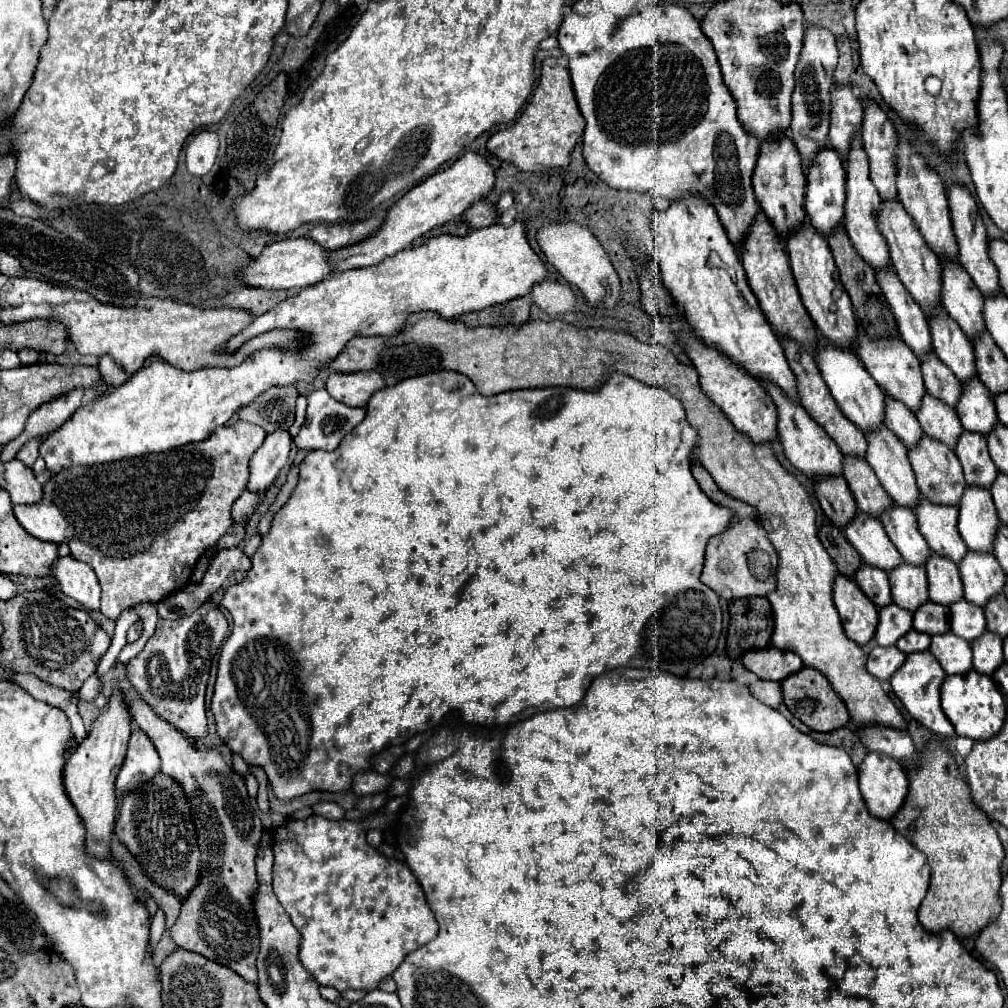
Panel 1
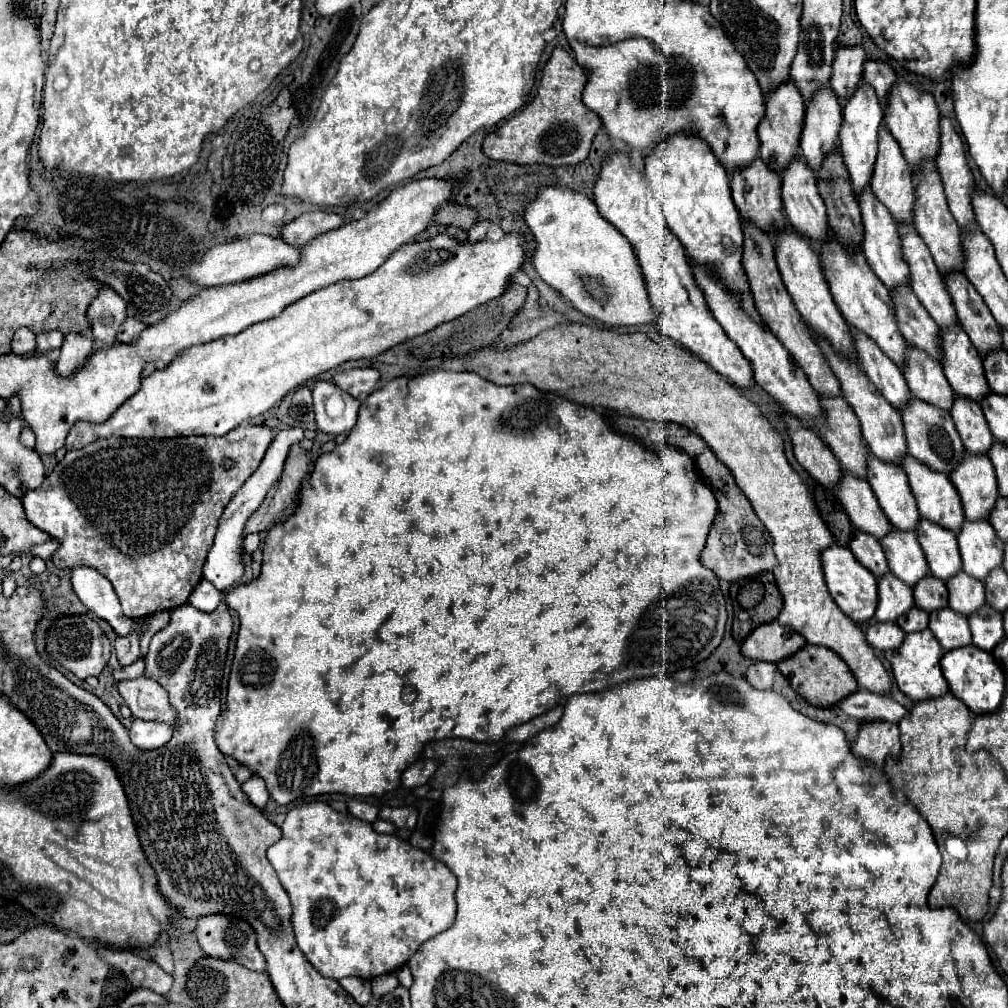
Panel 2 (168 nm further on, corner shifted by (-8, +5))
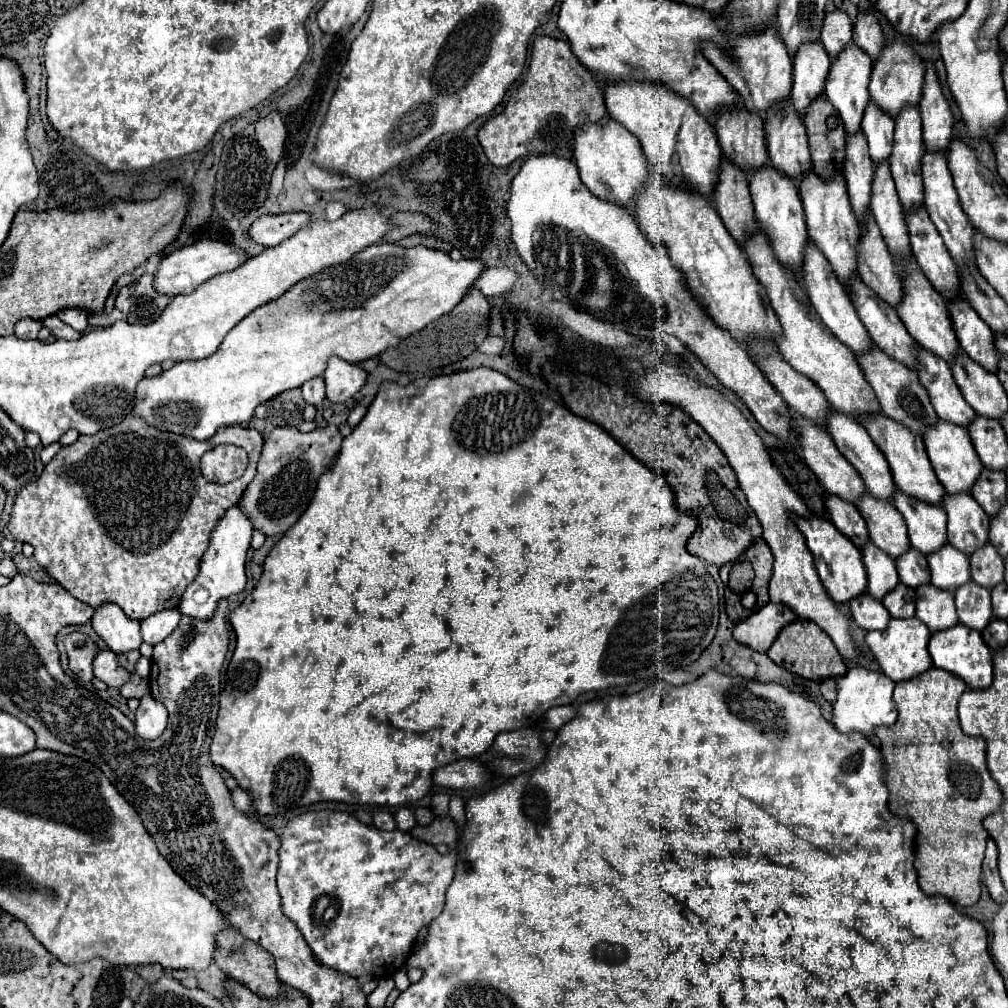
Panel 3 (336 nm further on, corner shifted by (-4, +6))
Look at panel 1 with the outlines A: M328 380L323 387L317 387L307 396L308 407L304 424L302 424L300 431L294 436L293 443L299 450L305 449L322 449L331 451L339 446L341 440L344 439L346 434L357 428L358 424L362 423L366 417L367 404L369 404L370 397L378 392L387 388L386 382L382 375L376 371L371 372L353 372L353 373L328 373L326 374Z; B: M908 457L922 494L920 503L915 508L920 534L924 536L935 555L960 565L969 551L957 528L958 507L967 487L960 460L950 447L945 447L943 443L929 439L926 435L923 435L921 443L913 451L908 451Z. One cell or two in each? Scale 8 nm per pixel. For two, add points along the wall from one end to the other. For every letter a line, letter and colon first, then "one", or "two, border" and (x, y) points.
A: two, border (323, 387), (331, 397), (347, 405), (364, 408)
B: two, border (922, 498), (937, 505), (955, 506), (957, 508)

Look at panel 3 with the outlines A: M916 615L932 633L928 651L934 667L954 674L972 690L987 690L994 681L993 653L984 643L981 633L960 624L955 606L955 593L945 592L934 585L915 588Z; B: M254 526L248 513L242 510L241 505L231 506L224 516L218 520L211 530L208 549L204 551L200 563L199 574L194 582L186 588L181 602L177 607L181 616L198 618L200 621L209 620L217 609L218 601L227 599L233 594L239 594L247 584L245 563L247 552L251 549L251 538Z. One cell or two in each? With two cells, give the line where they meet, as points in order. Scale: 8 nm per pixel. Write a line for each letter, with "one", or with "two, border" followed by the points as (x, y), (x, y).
A: two, border (960, 624), (946, 629), (932, 633)
B: one

